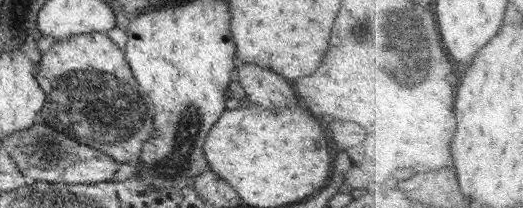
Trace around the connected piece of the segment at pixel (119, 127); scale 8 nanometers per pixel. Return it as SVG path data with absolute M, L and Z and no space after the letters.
M92 32L78 36L70 36L66 40L57 41L49 50L42 53L39 68L36 70L36 81L46 94L46 104L42 110L44 122L66 132L80 144L96 148L120 163L138 163L140 150L148 138L154 133L154 105L142 91L136 77L130 70L125 58L125 51L110 40L106 33Z

